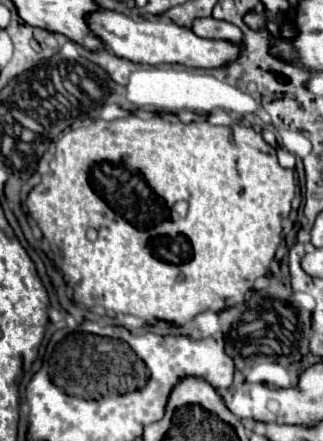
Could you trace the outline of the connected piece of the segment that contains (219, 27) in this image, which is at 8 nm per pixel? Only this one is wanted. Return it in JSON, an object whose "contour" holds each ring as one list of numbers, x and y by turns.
{"contour":[[212,17,196,19,194,25,192,25,192,31,198,37,204,37,204,39,224,39,224,41,230,41,234,45,240,45,242,39,244,39,242,31,236,25,226,23,226,21,218,21,218,19,212,19]]}

